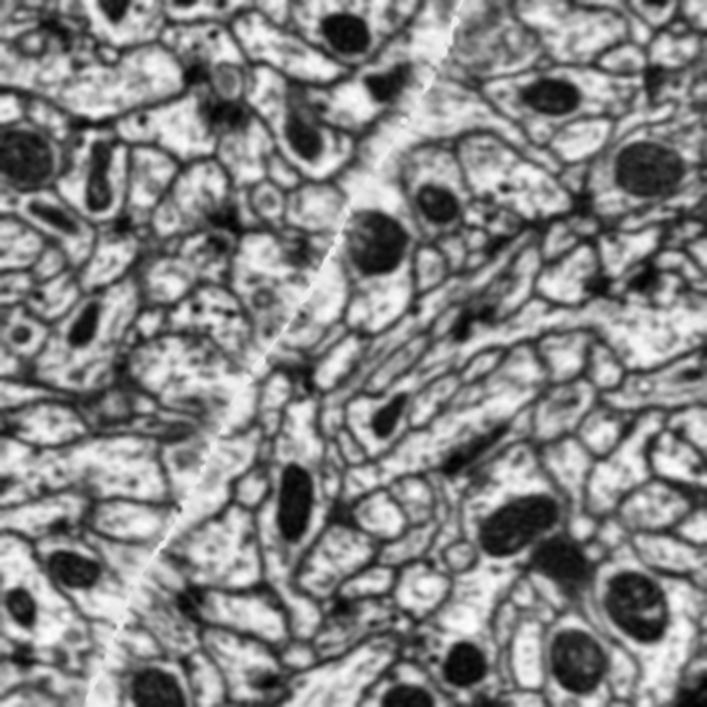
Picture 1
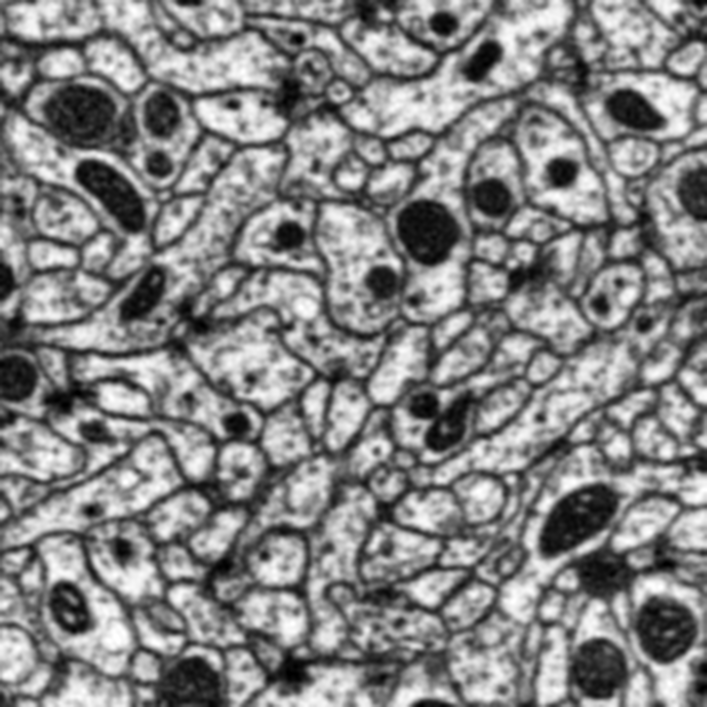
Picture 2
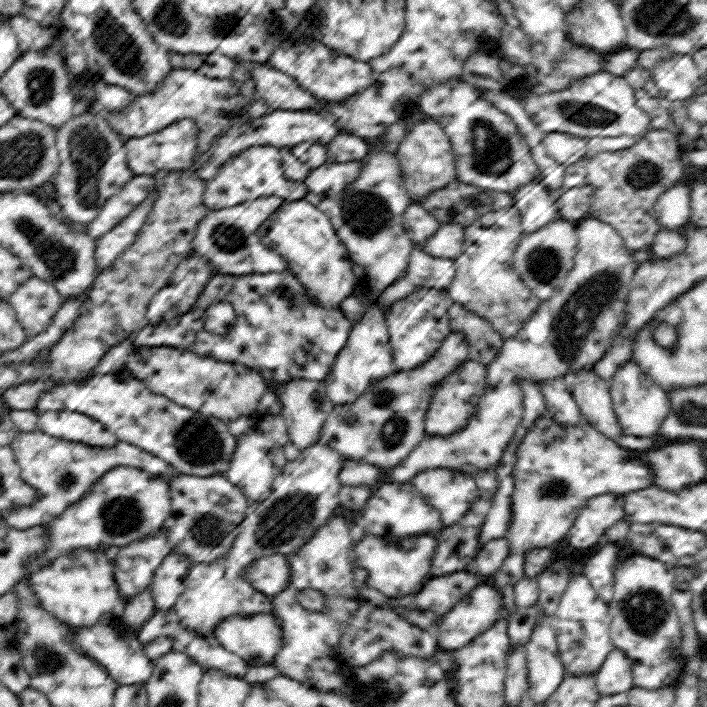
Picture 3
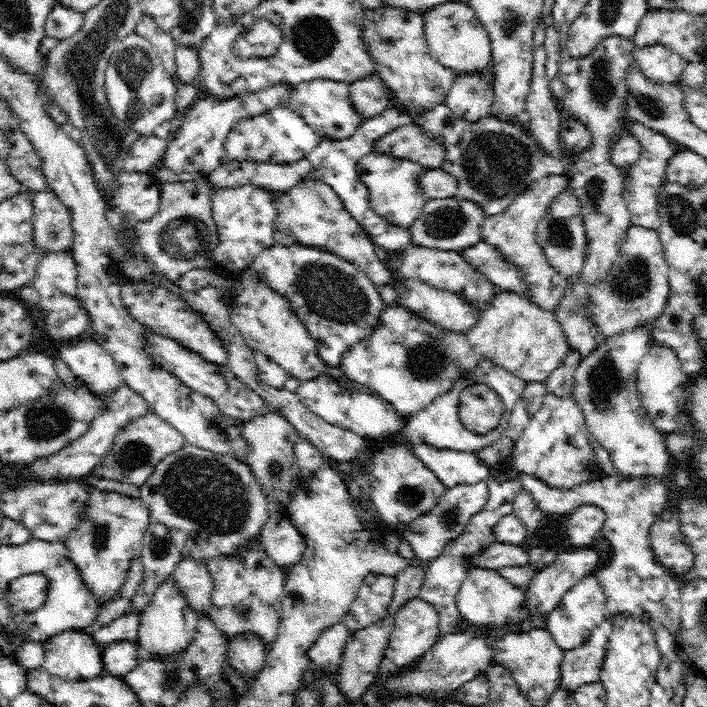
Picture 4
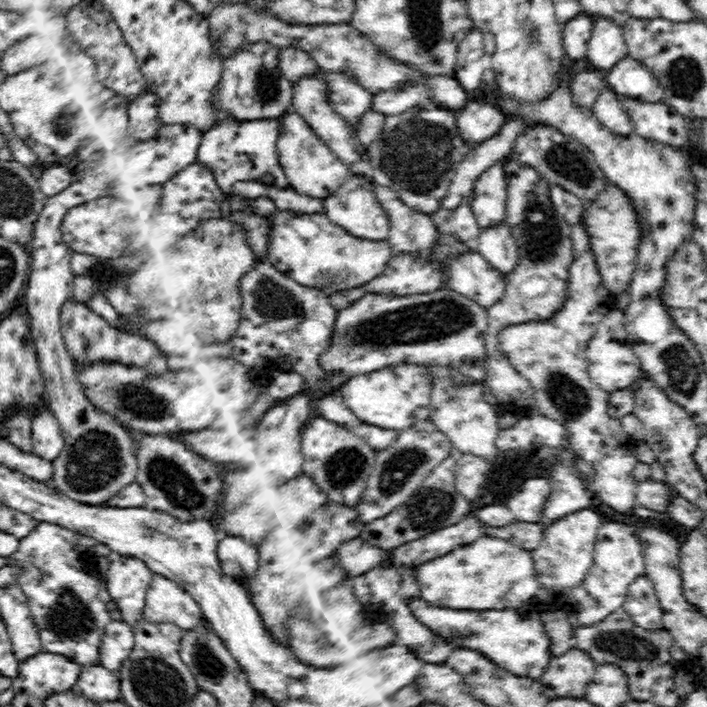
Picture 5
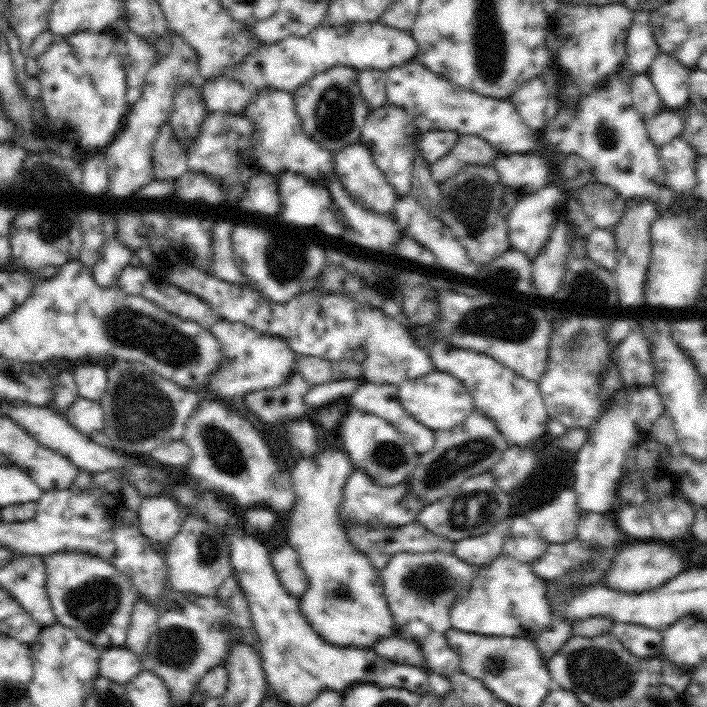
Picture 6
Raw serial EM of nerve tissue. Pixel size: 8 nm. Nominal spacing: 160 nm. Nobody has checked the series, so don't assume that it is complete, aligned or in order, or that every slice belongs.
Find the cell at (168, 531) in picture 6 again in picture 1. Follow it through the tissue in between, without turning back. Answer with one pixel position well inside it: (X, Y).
(159, 699)

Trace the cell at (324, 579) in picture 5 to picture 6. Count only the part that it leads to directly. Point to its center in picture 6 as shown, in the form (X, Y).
(380, 545)

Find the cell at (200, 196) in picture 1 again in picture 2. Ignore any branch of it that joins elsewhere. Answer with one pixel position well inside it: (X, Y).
(140, 316)

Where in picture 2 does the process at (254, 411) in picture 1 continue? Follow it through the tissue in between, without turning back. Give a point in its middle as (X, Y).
(285, 439)

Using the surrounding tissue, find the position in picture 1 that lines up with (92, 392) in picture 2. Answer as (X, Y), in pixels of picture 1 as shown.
(22, 419)

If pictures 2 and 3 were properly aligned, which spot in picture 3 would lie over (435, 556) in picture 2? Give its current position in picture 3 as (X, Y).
(413, 567)

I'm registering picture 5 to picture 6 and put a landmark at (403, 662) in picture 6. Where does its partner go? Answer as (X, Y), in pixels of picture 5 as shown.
(389, 655)

